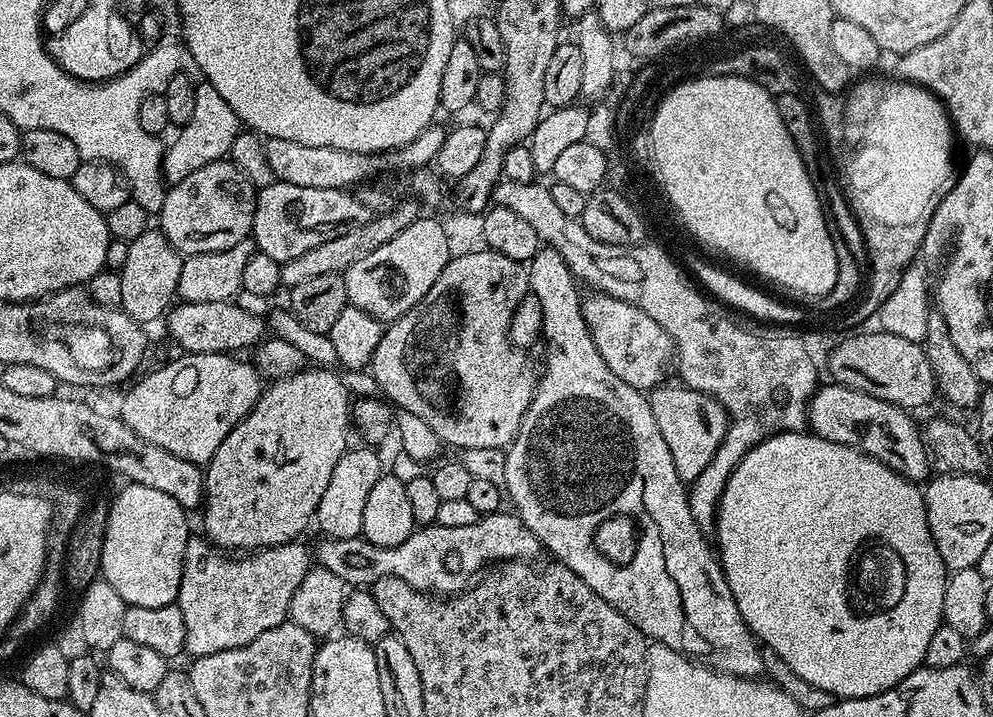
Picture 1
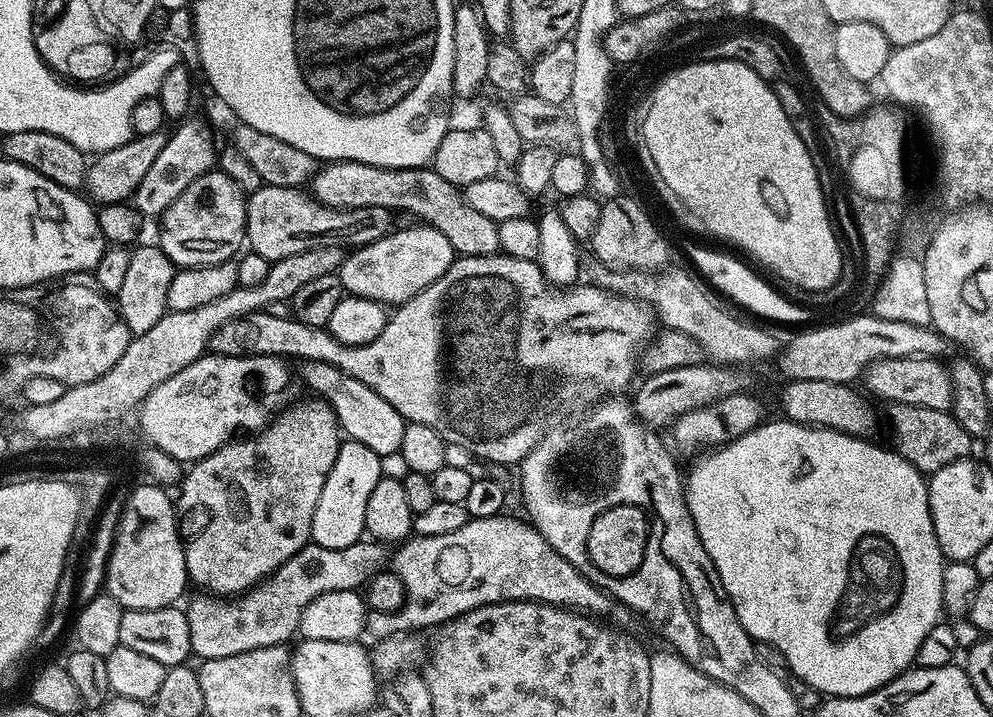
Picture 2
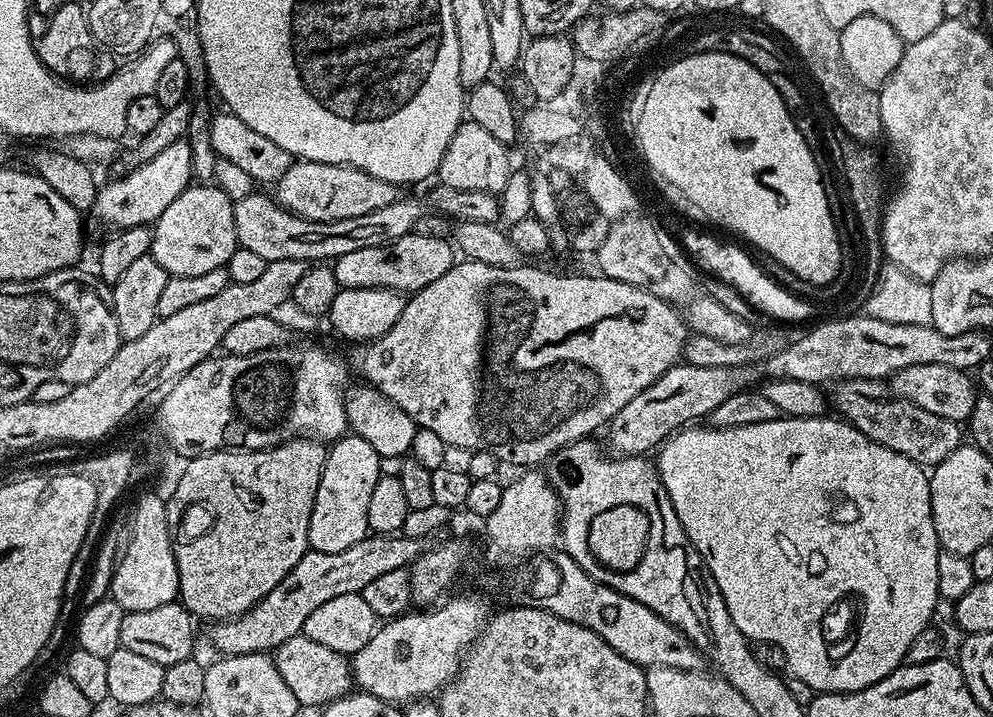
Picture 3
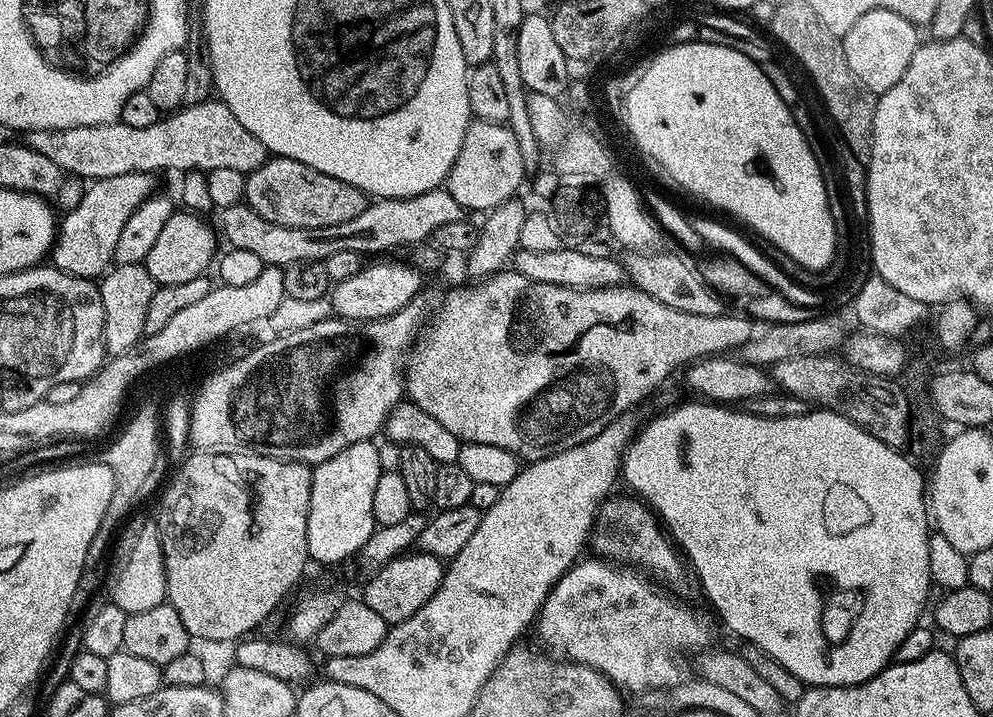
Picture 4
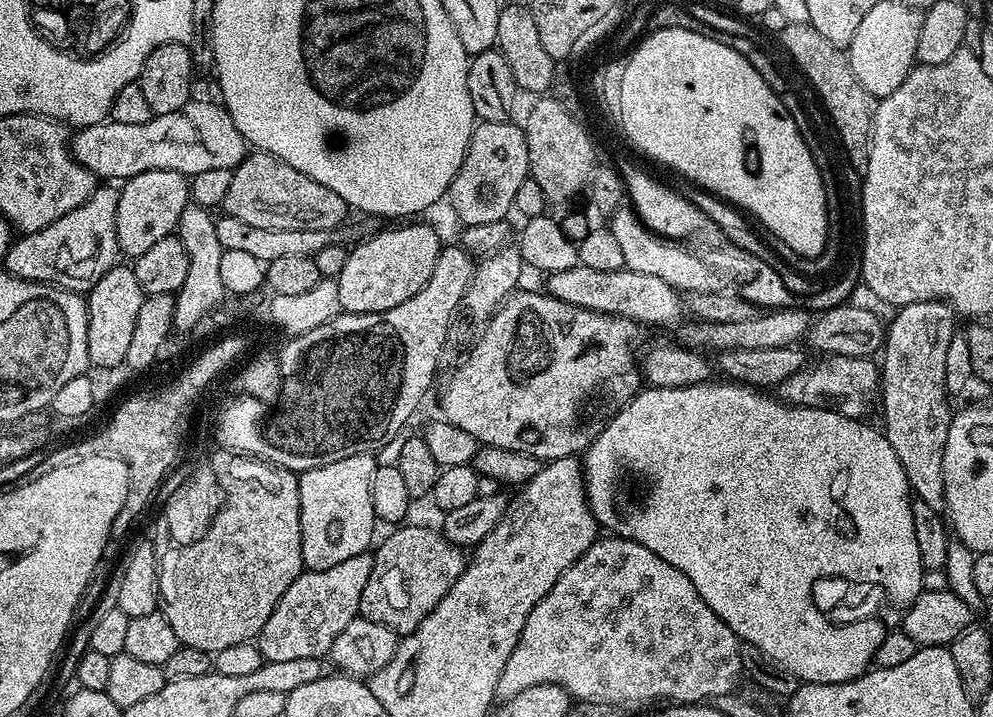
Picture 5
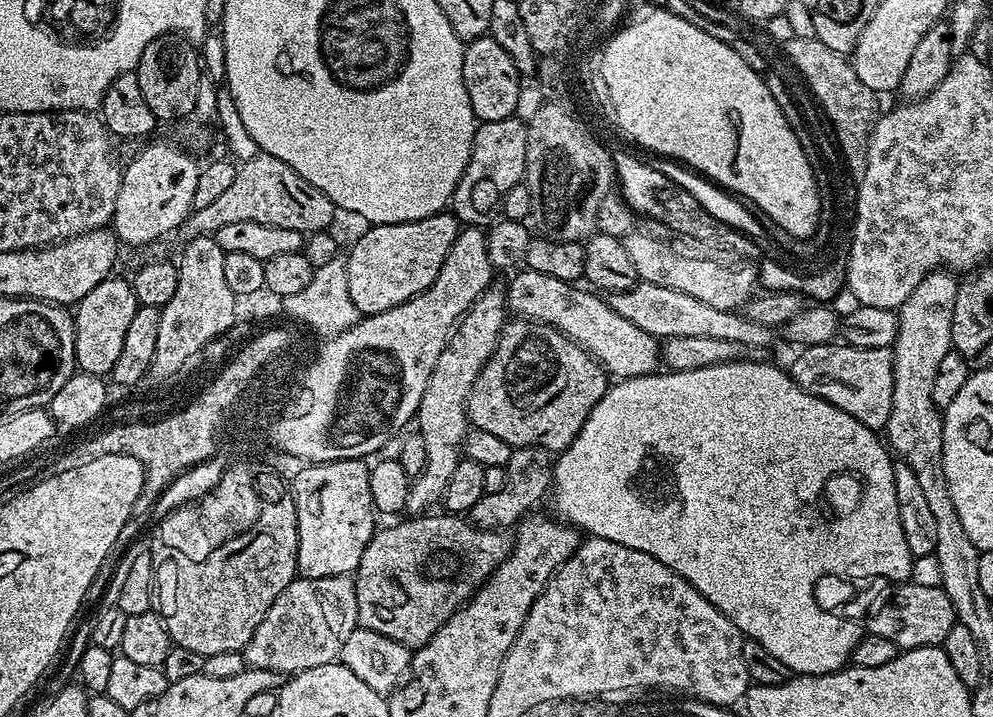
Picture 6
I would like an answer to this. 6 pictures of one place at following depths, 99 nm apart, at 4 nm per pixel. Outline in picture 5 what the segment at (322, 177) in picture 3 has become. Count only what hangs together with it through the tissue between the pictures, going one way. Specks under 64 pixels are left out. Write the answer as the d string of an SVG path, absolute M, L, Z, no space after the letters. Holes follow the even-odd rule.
M259 150L249 151L244 161L232 169L230 190L222 205L225 216L239 218L249 226L259 226L261 230L326 230L339 229L340 223L350 215L348 203L330 186L314 182L302 170L294 170L282 158Z

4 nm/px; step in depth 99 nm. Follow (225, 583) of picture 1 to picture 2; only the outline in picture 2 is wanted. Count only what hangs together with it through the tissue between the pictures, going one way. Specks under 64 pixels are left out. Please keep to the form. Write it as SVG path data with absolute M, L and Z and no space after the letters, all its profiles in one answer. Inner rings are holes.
M310 542L305 548L298 550L298 554L294 554L285 564L278 566L275 572L269 572L263 580L253 584L247 592L241 592L231 598L221 598L216 594L200 594L204 596L194 597L189 604L186 604L190 622L192 656L196 658L200 656L199 659L205 661L214 658L230 658L234 654L242 654L246 650L254 650L262 646L287 645L288 639L292 635L294 637L297 635L302 610L311 600L324 592L359 589L367 585L368 581L381 571L380 560L384 552L380 548L383 547L376 542L361 542L346 546L342 550L330 550L326 546L318 546Z

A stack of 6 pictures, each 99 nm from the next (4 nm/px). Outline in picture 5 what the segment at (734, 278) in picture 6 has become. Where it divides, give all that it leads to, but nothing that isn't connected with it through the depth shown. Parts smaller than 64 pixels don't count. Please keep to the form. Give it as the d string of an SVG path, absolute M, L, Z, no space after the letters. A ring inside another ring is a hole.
M631 207L619 208L615 215L610 217L608 227L622 246L624 267L638 274L654 274L654 278L662 278L662 282L685 293L688 291L688 294L710 292L717 287L718 277L711 272L710 268L698 262L695 251L689 250L675 240L666 240L663 236L648 231Z

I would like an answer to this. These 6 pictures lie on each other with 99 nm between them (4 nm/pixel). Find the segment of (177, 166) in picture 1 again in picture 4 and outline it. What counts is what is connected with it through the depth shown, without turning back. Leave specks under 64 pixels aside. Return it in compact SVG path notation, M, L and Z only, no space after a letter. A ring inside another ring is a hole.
M135 172L91 181L78 206L65 211L59 221L51 263L71 276L96 278L107 272L114 261L114 246L118 246L118 234L126 226L126 218L153 195L152 180L151 172Z

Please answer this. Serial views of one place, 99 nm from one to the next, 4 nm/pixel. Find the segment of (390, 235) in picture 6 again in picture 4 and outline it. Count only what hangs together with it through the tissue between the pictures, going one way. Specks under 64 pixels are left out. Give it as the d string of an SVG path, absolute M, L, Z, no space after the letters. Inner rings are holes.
M384 258L381 264L365 263L358 270L358 274L354 274L345 280L335 281L334 287L330 292L332 301L332 311L341 320L377 320L378 318L386 318L390 314L394 314L398 310L402 310L411 300L416 297L422 290L421 273L417 271L411 263L395 264L394 261L388 260L392 258Z

